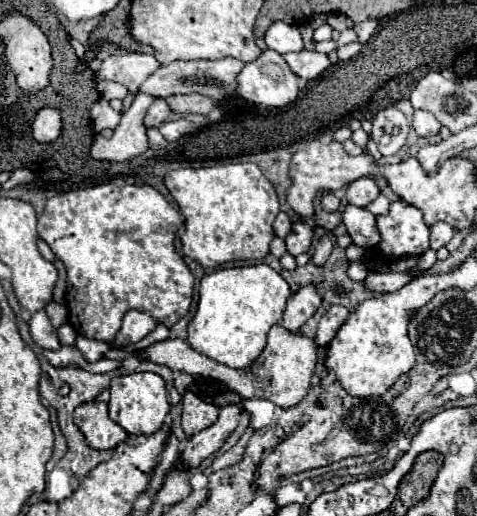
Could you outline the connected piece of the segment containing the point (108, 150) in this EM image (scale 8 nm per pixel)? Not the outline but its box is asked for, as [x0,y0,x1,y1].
[90,93,152,161]

